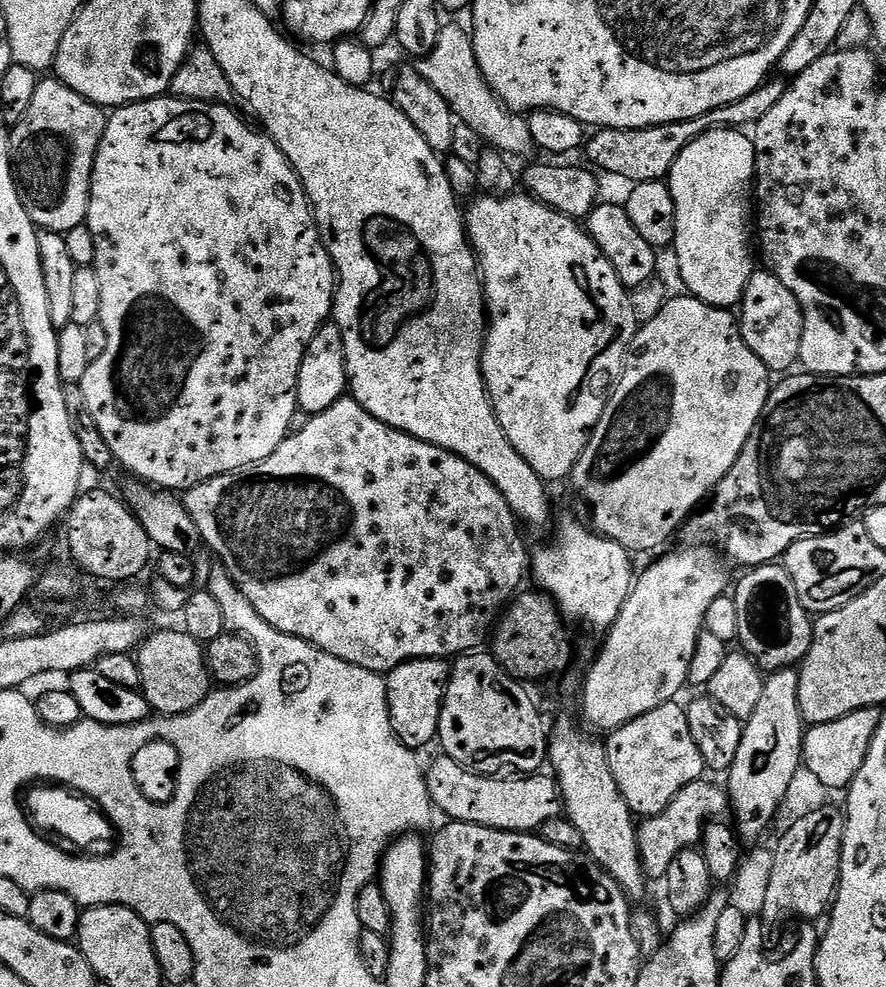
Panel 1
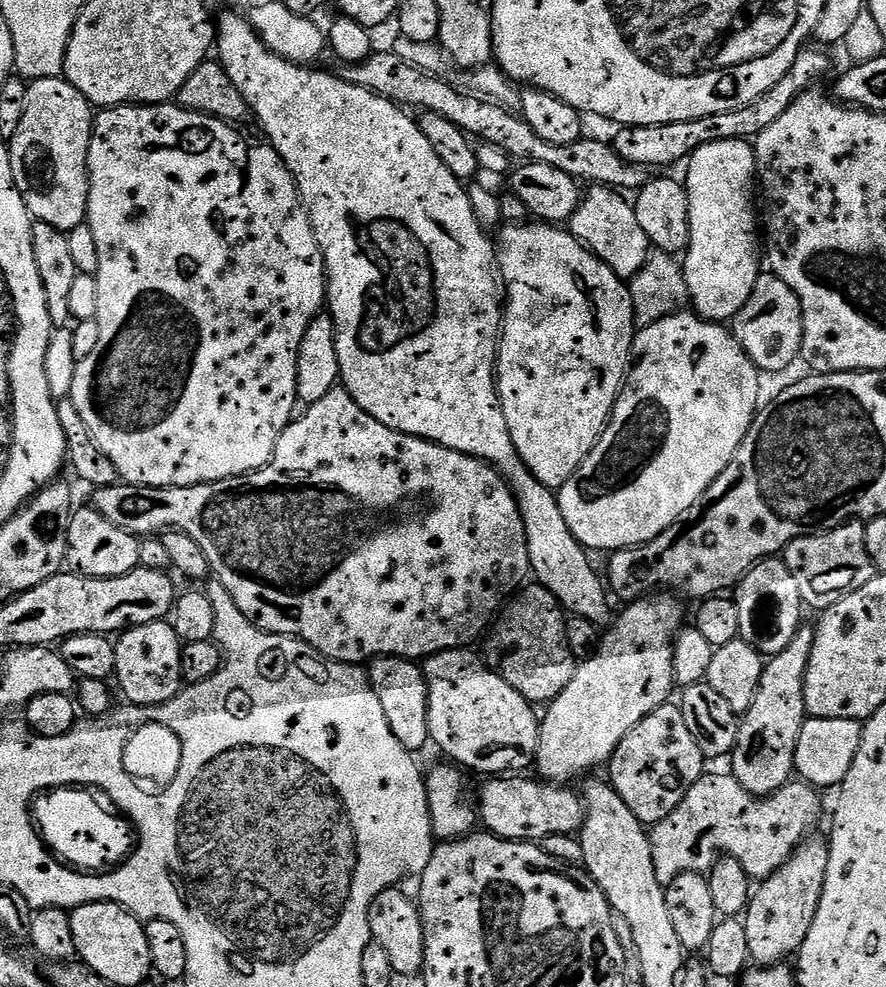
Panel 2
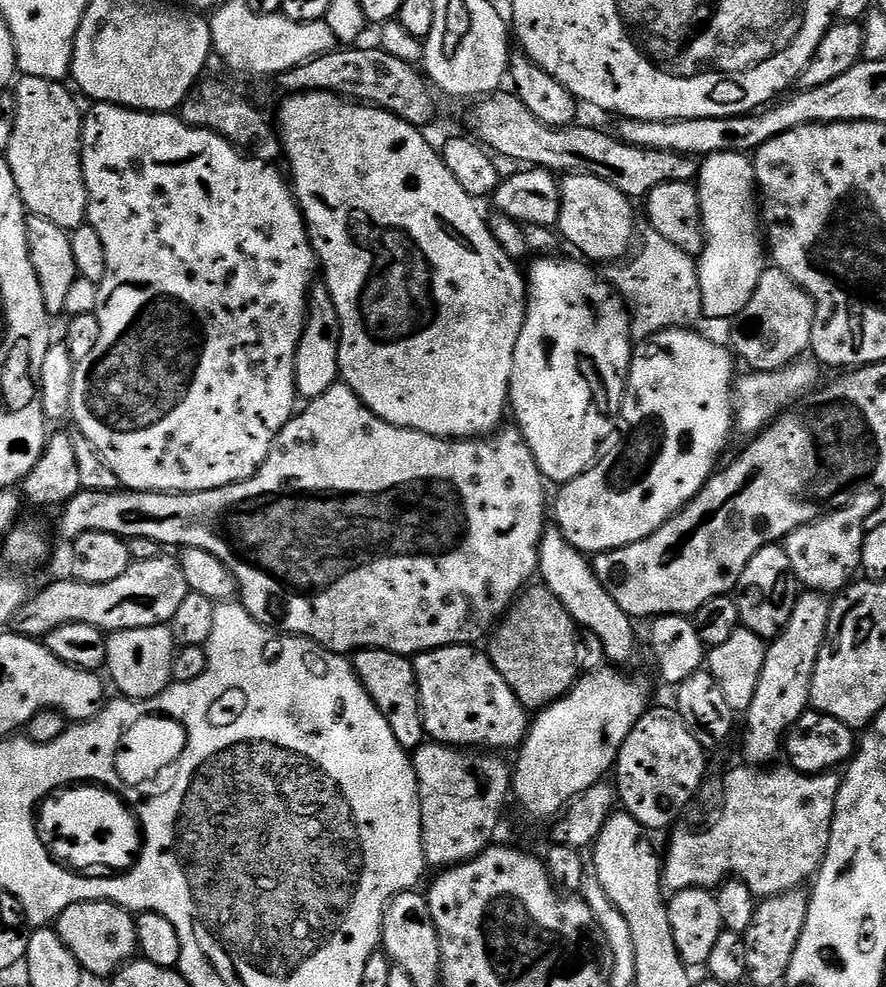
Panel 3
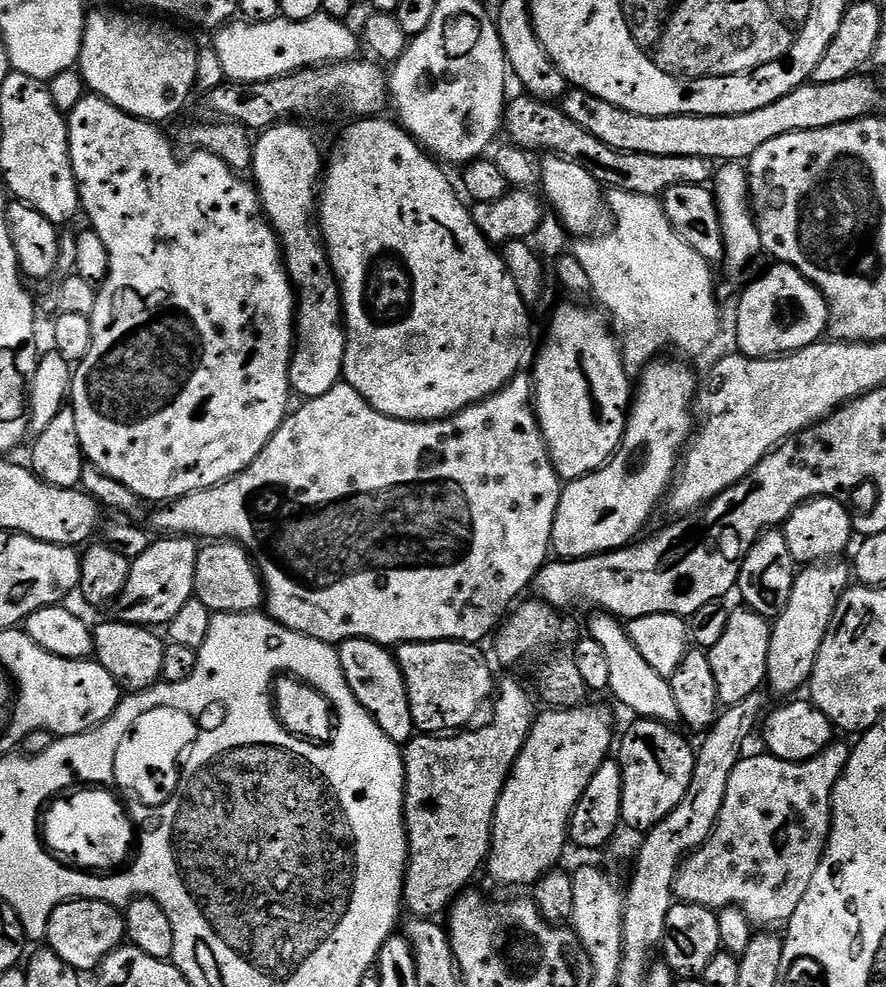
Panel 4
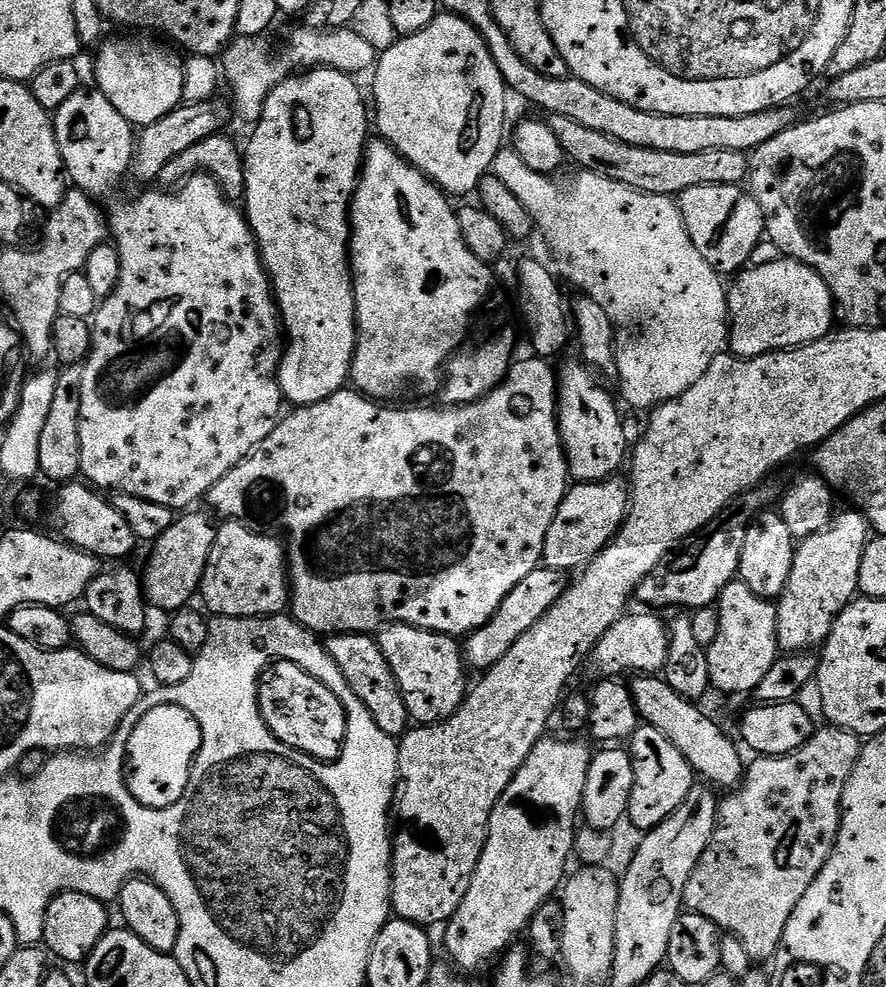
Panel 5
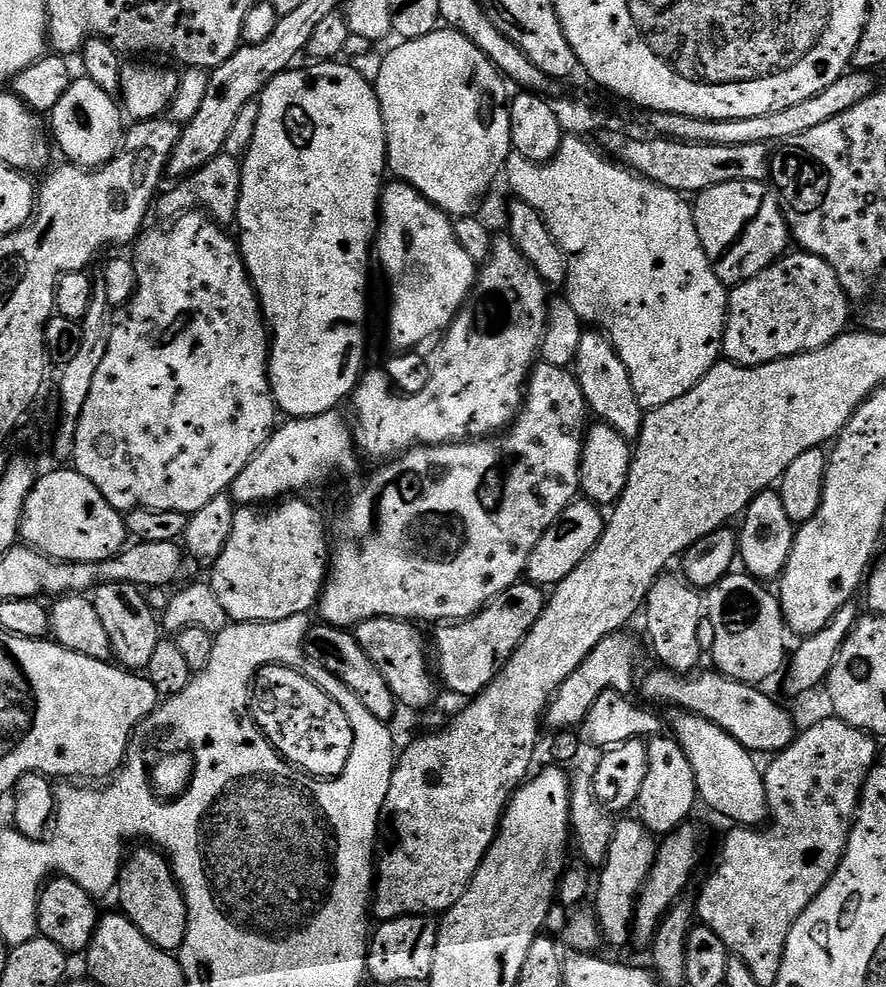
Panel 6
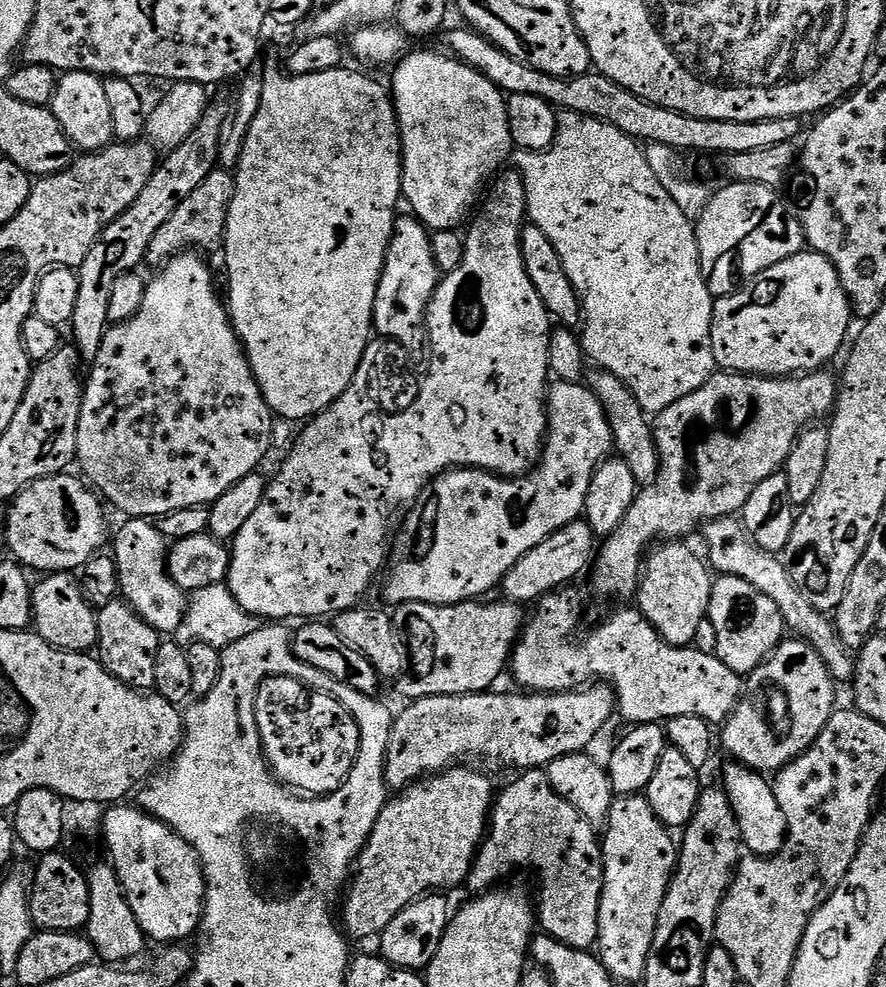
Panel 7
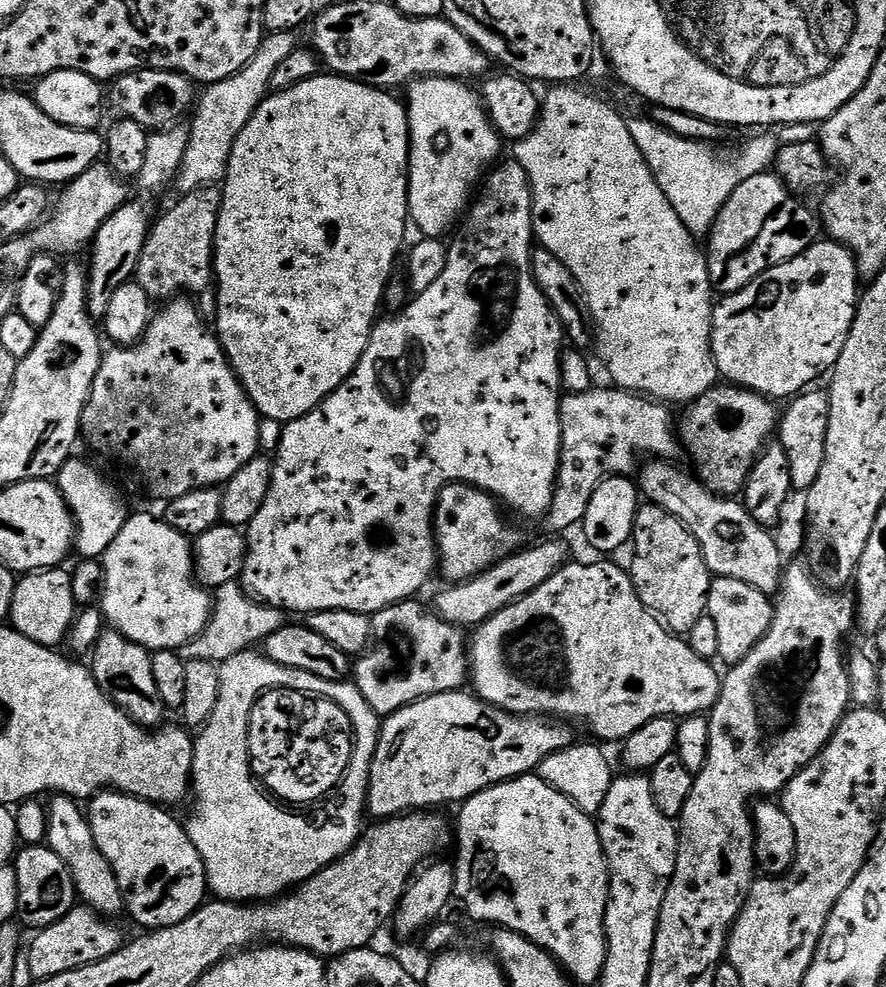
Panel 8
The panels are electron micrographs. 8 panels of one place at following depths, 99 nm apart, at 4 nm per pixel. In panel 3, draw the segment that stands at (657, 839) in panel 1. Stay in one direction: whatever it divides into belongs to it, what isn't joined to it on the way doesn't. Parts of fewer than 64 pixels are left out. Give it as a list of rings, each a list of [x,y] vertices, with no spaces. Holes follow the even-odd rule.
[[[791,766],[743,767],[732,768],[725,774],[724,809],[705,832],[671,833],[668,853],[662,856],[662,884],[669,893],[687,888],[715,890],[732,877],[742,881],[756,897],[767,898],[797,891],[820,871],[828,849],[841,777],[835,771],[813,774],[798,772]]]

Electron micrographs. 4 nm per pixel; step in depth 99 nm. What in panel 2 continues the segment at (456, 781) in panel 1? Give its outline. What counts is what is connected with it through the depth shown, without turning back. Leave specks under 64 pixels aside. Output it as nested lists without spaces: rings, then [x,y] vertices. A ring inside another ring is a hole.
[[[492,778],[478,792],[478,820],[487,831],[504,840],[525,842],[539,842],[550,834],[571,836],[579,833],[584,823],[584,801],[568,789],[571,787],[539,779],[520,779],[524,778]]]

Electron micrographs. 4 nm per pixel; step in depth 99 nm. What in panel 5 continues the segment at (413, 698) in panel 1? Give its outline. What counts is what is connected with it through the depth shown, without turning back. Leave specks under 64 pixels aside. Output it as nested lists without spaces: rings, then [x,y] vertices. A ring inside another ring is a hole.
[[[337,632],[327,637],[326,647],[335,665],[342,670],[347,685],[354,690],[354,694],[358,696],[359,701],[366,706],[366,709],[370,710],[370,718],[374,718],[378,730],[395,738],[403,737],[410,727],[410,717],[406,710],[406,702],[402,698],[402,690],[394,678],[394,670],[390,670],[390,662],[386,662],[386,656],[380,649],[379,639],[362,632]]]

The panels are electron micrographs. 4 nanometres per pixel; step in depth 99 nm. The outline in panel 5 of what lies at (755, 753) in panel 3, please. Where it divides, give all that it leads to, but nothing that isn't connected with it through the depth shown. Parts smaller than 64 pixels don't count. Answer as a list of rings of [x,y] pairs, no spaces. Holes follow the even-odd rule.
[[[855,511],[839,513],[826,530],[799,541],[790,578],[776,604],[776,642],[781,653],[804,654],[819,649],[838,614],[857,599],[858,566],[862,566],[862,554],[870,539],[870,525],[863,511]]]

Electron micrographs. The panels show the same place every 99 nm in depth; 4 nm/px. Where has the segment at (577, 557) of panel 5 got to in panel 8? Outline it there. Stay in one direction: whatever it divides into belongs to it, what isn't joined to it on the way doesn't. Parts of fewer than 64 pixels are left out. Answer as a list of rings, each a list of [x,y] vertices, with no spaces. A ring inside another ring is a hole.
[[[548,540],[545,544],[536,544],[533,548],[521,547],[499,560],[497,564],[491,564],[484,572],[472,576],[463,582],[452,582],[436,596],[434,611],[436,615],[442,617],[446,622],[455,624],[461,630],[475,630],[484,621],[488,620],[498,610],[510,606],[514,601],[520,600],[526,594],[538,590],[546,578],[554,578],[558,570],[564,567],[569,559],[568,548],[564,544],[559,544],[556,540]]]

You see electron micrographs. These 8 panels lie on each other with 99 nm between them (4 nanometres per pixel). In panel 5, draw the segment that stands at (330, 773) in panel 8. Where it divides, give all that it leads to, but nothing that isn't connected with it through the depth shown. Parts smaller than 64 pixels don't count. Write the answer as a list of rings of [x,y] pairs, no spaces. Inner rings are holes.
[[[276,658],[276,670],[264,678],[255,700],[260,723],[265,724],[268,732],[276,732],[281,744],[320,766],[339,764],[347,732],[347,713],[343,702],[316,674],[302,674],[290,660]]]

